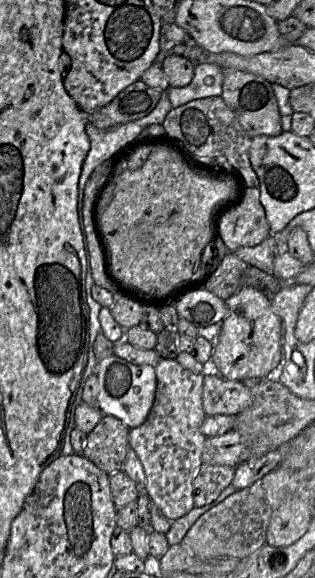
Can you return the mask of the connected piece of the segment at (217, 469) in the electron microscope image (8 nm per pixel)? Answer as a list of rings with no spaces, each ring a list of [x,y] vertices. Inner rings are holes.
[[[202,463],[193,481],[194,507],[212,503],[232,483],[235,468]]]

